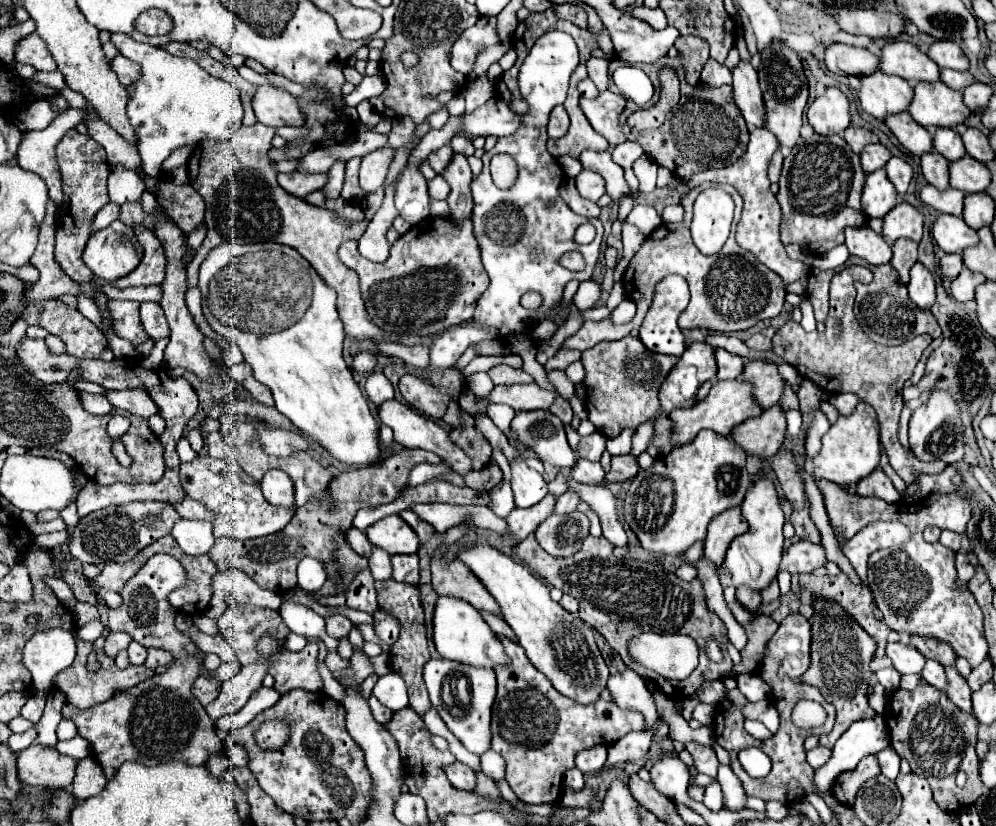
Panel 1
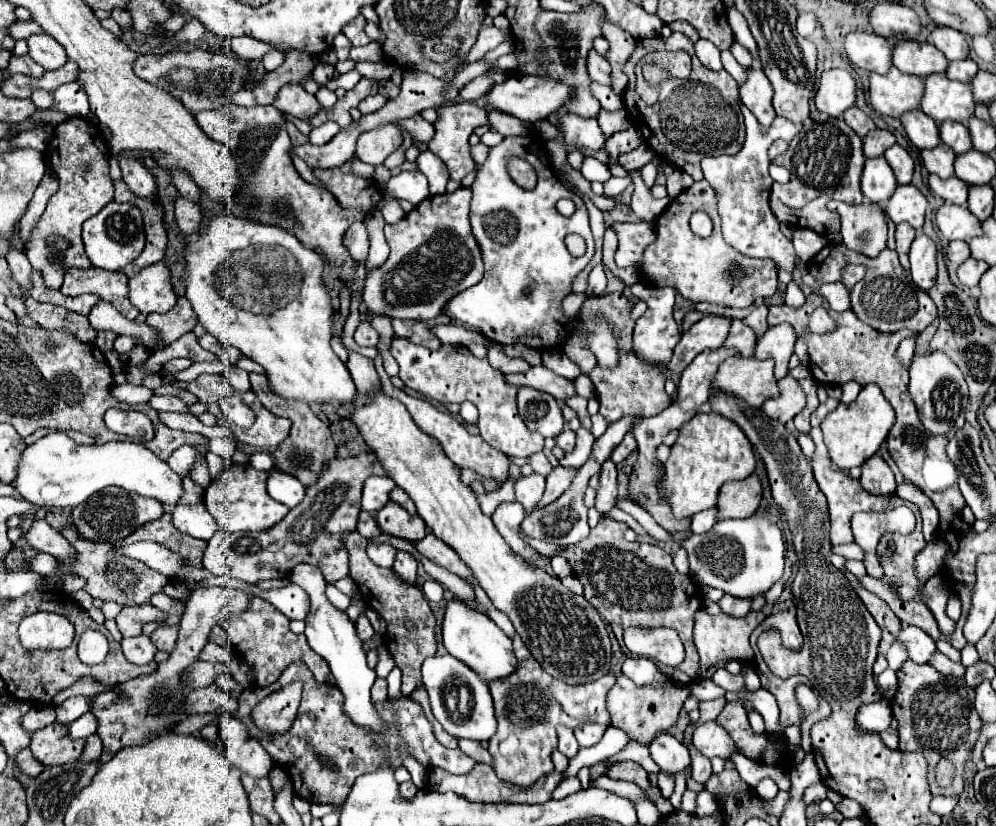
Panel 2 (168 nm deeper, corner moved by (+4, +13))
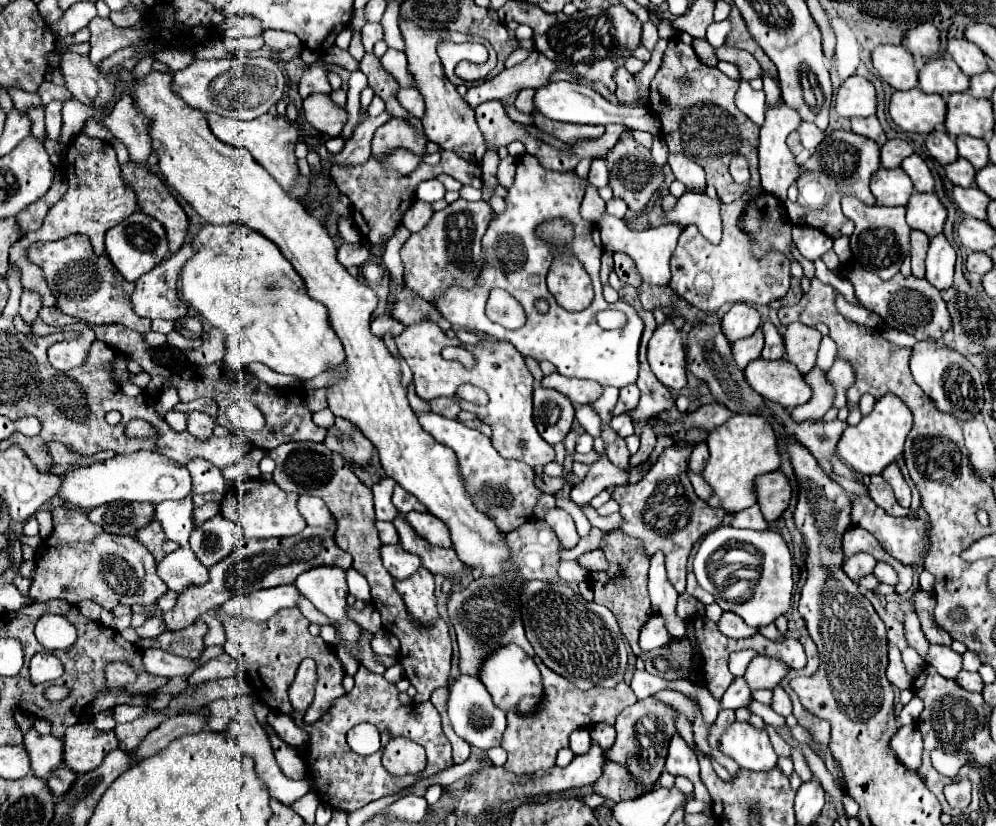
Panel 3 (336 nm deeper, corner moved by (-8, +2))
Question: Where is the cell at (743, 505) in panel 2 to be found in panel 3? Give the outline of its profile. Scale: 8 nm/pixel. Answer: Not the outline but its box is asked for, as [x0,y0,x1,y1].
[754,470,790,522]

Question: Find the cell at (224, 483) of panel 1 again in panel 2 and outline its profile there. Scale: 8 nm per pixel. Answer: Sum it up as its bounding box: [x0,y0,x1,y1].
[204,465,290,531]

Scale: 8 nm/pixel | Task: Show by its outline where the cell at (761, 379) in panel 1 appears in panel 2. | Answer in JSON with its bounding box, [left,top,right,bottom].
[754,323,796,379]

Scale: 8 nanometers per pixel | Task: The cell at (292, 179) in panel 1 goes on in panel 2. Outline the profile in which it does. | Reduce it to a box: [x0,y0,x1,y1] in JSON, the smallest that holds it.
[292,131,360,169]

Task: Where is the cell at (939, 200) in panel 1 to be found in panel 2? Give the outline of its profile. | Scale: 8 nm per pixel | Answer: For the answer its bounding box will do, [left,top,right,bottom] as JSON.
[928,175,970,205]

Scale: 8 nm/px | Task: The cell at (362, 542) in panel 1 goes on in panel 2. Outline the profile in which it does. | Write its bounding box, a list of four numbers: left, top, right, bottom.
[358,511,382,539]

